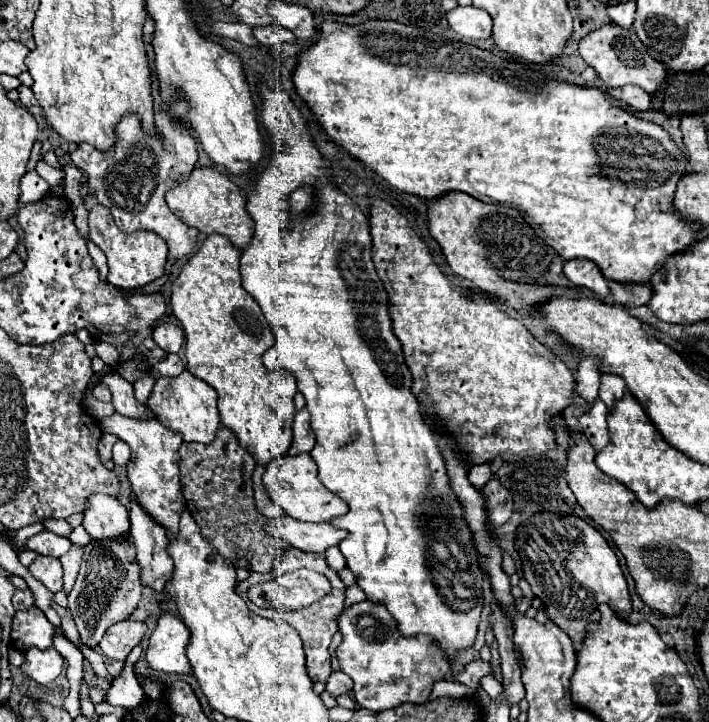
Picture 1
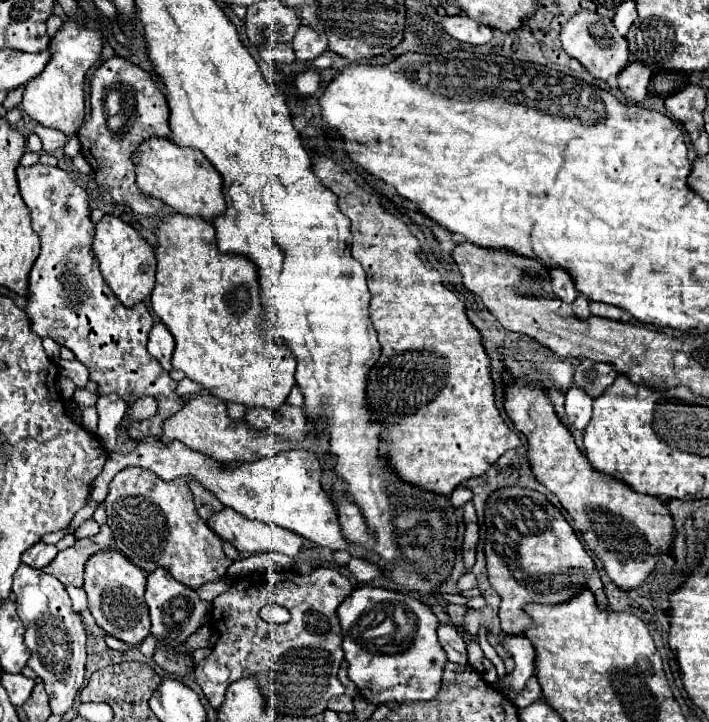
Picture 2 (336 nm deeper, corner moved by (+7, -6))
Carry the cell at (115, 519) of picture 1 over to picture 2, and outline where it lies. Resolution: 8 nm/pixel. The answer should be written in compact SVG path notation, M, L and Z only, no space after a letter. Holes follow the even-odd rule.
M118 549L100 551L92 555L86 563L84 573L84 591L88 595L88 609L94 615L96 623L116 639L126 643L142 643L150 633L148 605L144 601L146 575L134 563L128 563Z

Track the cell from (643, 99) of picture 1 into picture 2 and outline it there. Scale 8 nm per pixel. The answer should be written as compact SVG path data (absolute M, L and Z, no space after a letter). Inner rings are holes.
M630 63L618 77L618 87L624 93L628 101L640 103L648 95L648 83L650 83L652 71L640 63Z

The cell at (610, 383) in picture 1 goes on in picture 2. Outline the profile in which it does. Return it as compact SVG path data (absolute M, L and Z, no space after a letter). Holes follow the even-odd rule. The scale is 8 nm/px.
M582 361L576 369L574 375L574 383L584 389L592 399L596 399L598 395L602 395L606 391L606 385L610 385L614 381L614 371L610 367L606 367L604 363L594 363L594 361ZM608 371L608 377L606 377ZM602 379L608 379L608 383L604 385Z

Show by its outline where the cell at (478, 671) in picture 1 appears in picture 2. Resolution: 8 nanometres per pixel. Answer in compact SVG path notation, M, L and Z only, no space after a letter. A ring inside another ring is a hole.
M440 625L440 627L438 627L438 641L440 641L442 649L444 649L446 655L448 655L448 661L458 663L458 665L468 665L466 645L464 645L460 633L456 631L456 627Z

